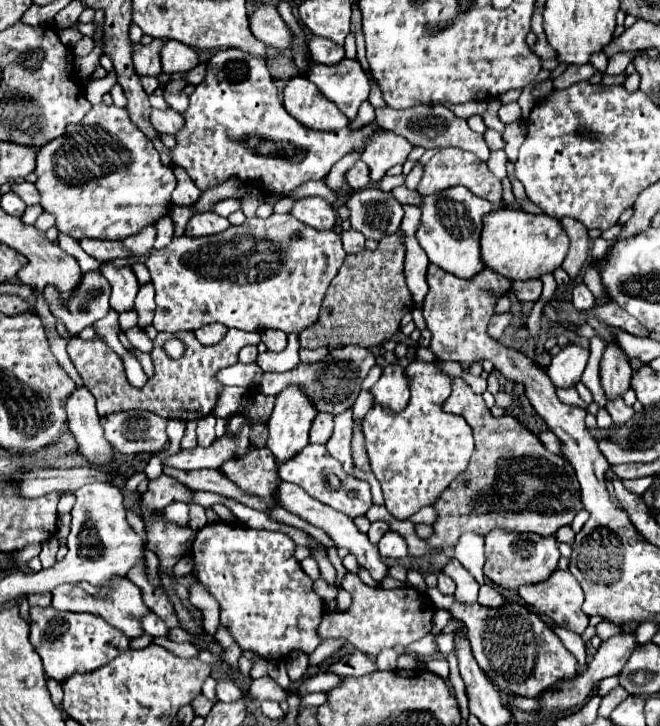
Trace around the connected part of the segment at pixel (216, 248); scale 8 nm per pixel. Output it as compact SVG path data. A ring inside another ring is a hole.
M272 214L266 220L250 218L242 226L230 226L214 236L174 238L164 250L152 250L152 256L146 260L156 292L152 324L158 332L172 334L182 330L196 332L212 322L246 332L262 332L268 328L278 328L286 334L302 332L318 320L326 288L340 270L344 258L342 240L334 230L312 230L290 214Z

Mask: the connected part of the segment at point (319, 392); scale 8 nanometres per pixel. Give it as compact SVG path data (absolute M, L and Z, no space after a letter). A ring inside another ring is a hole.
M338 346L338 348L332 348L320 362L312 362L312 364L300 362L296 368L282 372L282 374L264 372L260 384L256 384L250 394L278 396L286 386L296 384L304 390L304 394L310 398L312 406L318 412L326 412L326 414L336 416L336 414L354 406L354 402L362 390L362 382L374 364L376 364L374 354L364 346Z

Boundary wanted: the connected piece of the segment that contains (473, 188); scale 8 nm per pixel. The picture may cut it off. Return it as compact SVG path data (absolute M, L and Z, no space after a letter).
M448 148L448 150L440 150L438 154L434 154L430 158L430 162L424 166L424 176L418 184L418 192L422 196L452 188L452 186L464 186L468 188L472 194L478 194L478 198L484 198L492 204L500 204L502 200L502 184L500 180L488 170L488 166L484 162L480 162L474 154L466 152L466 150L456 150L456 148Z

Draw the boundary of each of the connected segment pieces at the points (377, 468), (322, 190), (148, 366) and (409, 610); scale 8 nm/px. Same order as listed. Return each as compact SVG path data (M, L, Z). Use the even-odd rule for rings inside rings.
M412 360L406 366L406 372L412 378L412 396L408 406L400 414L374 406L362 420L370 468L382 486L386 510L396 520L408 520L420 508L432 506L450 482L468 468L474 450L468 422L462 416L442 410L452 388L450 376L440 368L440 364Z
M322 180L320 182L308 182L308 184L304 184L304 186L300 186L294 194L292 194L294 198L304 198L304 196L320 196L320 198L324 198L326 202L330 202L330 204L334 204L336 200L338 200L338 194L334 194Z
M134 349L130 351L132 355L134 355L137 360L140 362L144 372L148 376L148 378L151 378L154 374L154 367L151 360L151 356L149 353L141 352L138 349Z
M346 574L340 586L352 594L352 606L344 614L326 614L322 618L322 624L318 628L322 640L344 638L356 650L374 658L382 648L392 648L396 644L408 646L420 640L422 636L426 636L432 628L434 608L428 596L420 594L416 588L408 588L408 586L398 590L370 588L356 574Z

